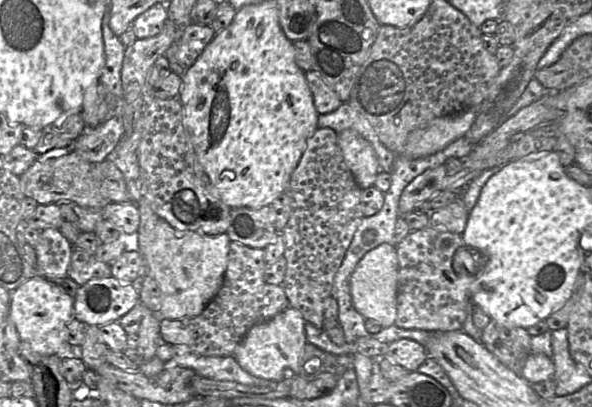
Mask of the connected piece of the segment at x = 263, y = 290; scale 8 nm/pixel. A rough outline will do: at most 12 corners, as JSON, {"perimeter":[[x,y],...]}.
{"perimeter":[[231,241],[223,284],[194,318],[162,319],[161,343],[233,356],[289,307],[264,281],[265,251]]}

